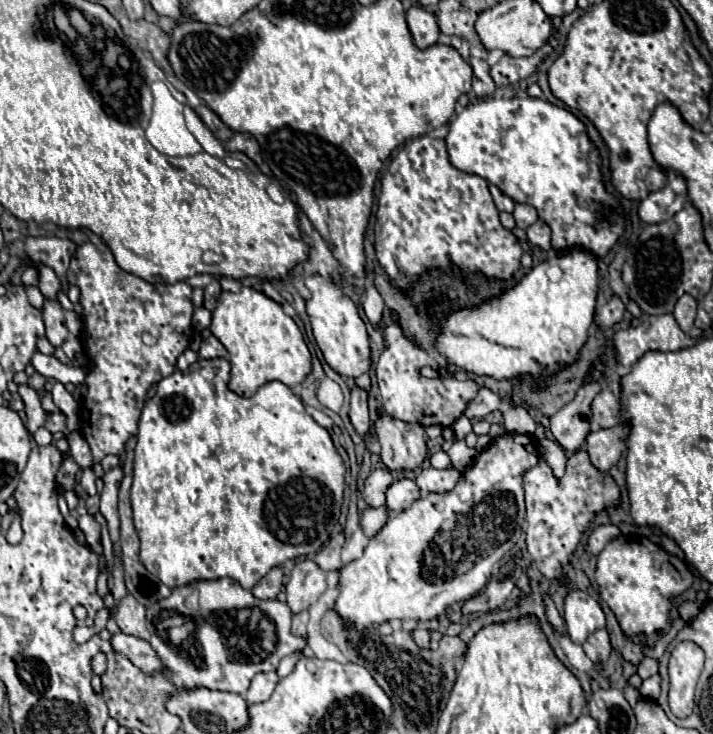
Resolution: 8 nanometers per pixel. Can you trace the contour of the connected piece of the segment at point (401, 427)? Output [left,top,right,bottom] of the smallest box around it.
[375,416,429,472]

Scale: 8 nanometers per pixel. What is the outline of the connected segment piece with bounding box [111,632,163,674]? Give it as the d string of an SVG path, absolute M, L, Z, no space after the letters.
M117 632L111 636L111 646L119 654L127 656L135 666L139 666L143 672L153 672L153 670L163 670L161 660L149 646L149 642L139 640L135 636L127 636L125 632Z

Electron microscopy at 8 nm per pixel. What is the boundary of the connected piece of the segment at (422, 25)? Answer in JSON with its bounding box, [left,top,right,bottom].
[407,6,439,50]

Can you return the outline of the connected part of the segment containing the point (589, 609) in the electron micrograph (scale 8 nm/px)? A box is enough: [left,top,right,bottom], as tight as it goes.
[563,588,605,644]

